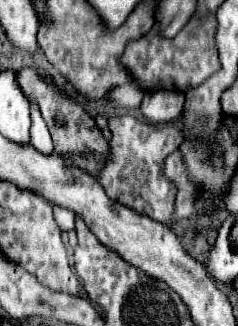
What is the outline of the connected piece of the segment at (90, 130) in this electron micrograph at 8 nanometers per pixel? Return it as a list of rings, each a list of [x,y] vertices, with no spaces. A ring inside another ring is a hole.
[[[22,68],[22,72],[18,72],[18,84],[22,86],[22,92],[26,94],[26,98],[34,98],[38,102],[42,118],[46,120],[48,130],[52,134],[56,154],[70,154],[70,156],[84,156],[86,152],[92,152],[94,156],[110,154],[110,142],[100,134],[100,128],[88,116],[88,112],[80,104],[76,104],[70,96],[58,96],[56,90],[50,88],[46,82],[42,82],[32,68]],[[100,140],[102,140],[102,146],[100,146]]]

